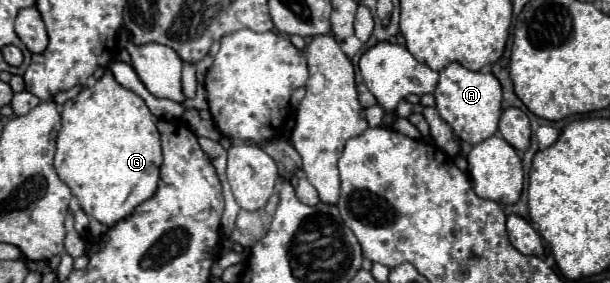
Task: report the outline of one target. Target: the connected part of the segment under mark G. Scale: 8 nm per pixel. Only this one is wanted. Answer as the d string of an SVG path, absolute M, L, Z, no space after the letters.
M110 70L104 72L96 86L84 88L74 100L68 100L62 106L62 130L56 140L54 168L60 180L70 186L82 210L96 218L102 226L112 228L120 220L130 218L136 206L154 196L160 180L160 166L162 166L160 134L148 106L138 94L122 88L110 74Z

